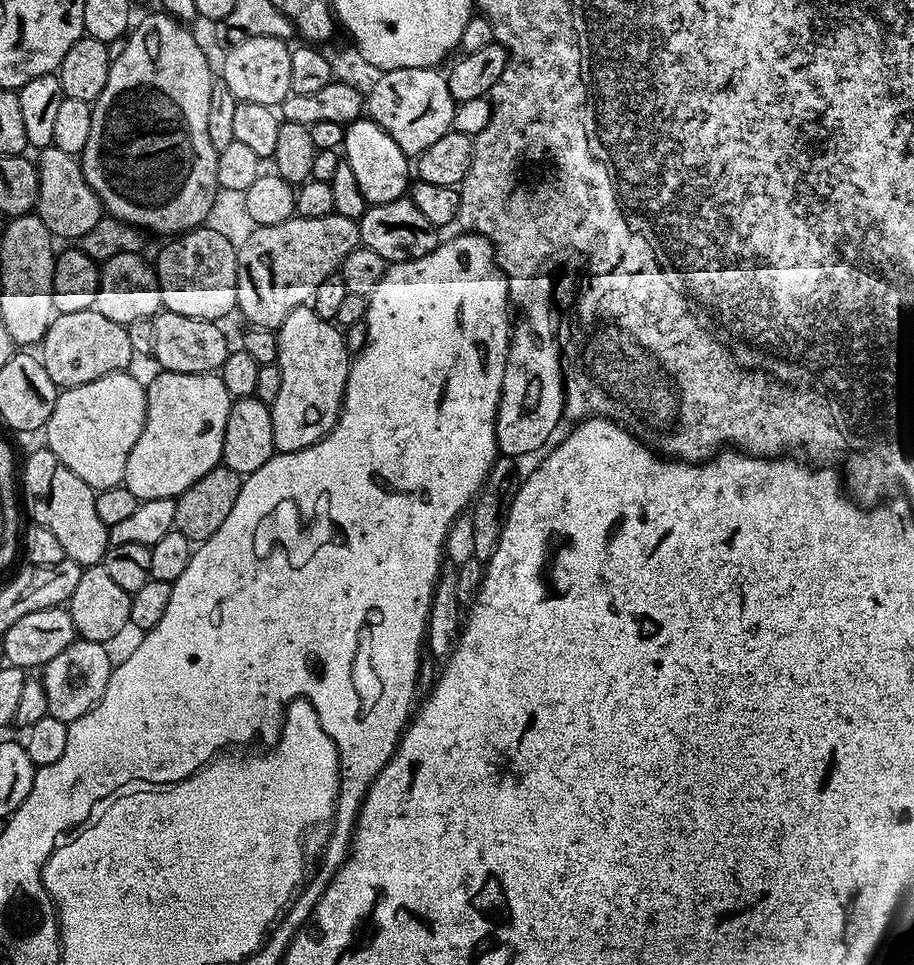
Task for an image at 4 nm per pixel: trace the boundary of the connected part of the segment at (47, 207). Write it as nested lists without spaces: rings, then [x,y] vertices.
[[[55,147],[39,149],[36,173],[38,174],[38,198],[36,199],[35,215],[46,222],[46,230],[52,232],[53,237],[60,236],[64,242],[76,242],[80,237],[85,236],[94,225],[96,225],[102,215],[102,205],[100,199],[94,194],[92,187],[86,182],[83,170],[80,169],[79,159],[75,155],[67,153]]]

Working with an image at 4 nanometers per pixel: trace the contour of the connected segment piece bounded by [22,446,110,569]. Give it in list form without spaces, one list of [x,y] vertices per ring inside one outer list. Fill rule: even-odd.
[[[46,446],[29,454],[22,466],[22,504],[32,517],[31,523],[46,526],[58,543],[62,545],[65,557],[79,564],[81,569],[101,563],[107,554],[110,541],[108,528],[98,519],[94,507],[96,492],[74,470],[70,470]]]

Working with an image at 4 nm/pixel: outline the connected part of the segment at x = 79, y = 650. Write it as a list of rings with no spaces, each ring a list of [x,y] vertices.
[[[77,638],[70,646],[66,646],[66,650],[62,650],[62,654],[58,654],[58,658],[44,665],[42,683],[46,690],[48,715],[70,725],[99,702],[110,682],[114,667],[114,660],[108,657],[108,650],[98,642]]]

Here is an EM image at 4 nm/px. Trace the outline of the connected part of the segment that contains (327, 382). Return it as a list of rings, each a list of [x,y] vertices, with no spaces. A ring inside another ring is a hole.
[[[311,307],[290,310],[276,332],[282,386],[271,404],[276,452],[302,450],[318,442],[336,425],[344,406],[350,352],[344,345],[345,333],[333,321],[323,320]]]

